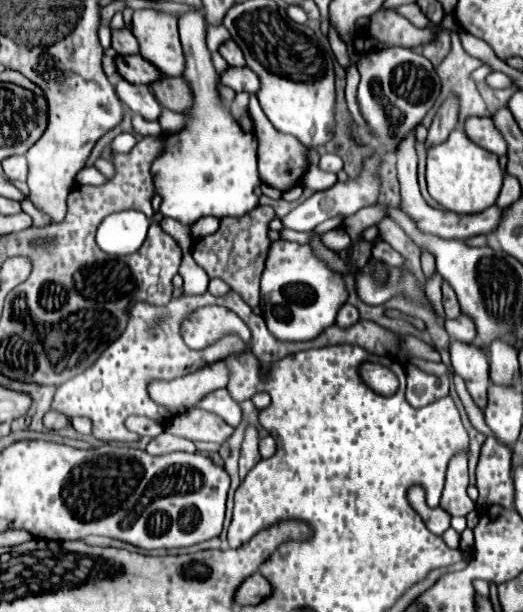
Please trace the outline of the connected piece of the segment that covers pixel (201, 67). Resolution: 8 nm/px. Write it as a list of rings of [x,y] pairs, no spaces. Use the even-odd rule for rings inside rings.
[[[188,11],[178,19],[180,43],[186,67],[182,77],[188,81],[194,103],[186,113],[186,125],[178,133],[164,137],[164,151],[152,163],[154,193],[162,197],[160,211],[166,217],[192,225],[204,215],[240,217],[258,205],[254,189],[262,183],[256,163],[256,137],[242,131],[226,103],[218,95],[218,73],[204,43],[206,21],[200,11]]]

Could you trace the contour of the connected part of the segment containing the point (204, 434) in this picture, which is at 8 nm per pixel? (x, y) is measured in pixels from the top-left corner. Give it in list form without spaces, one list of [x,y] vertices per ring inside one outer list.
[[[192,409],[184,415],[172,417],[170,423],[164,427],[164,431],[190,441],[224,443],[234,429],[214,413],[208,413],[204,409]]]

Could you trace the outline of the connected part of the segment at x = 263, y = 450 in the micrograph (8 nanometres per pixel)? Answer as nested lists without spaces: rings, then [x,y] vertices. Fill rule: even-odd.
[[[270,435],[264,437],[264,439],[260,439],[259,452],[262,458],[272,457],[274,451],[276,451],[276,441],[274,441]]]

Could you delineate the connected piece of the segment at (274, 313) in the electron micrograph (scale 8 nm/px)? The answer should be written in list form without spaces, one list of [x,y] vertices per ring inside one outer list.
[[[272,241],[266,267],[262,271],[262,317],[270,333],[280,341],[310,341],[326,327],[336,323],[338,309],[348,299],[348,289],[342,273],[334,271],[310,245]]]

